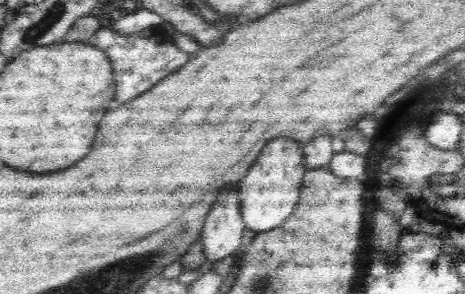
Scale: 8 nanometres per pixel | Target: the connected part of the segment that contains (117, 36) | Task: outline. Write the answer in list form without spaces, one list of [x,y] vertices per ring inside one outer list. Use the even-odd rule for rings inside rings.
[[[161,24],[145,28],[135,34],[122,34],[114,30],[111,25],[104,25],[102,30],[89,38],[88,43],[103,50],[109,56],[114,80],[117,82],[117,94],[113,100],[113,106],[129,102],[141,92],[149,90],[167,74],[171,74],[173,69],[179,68],[181,62],[187,62],[190,56],[169,40],[169,35]]]

